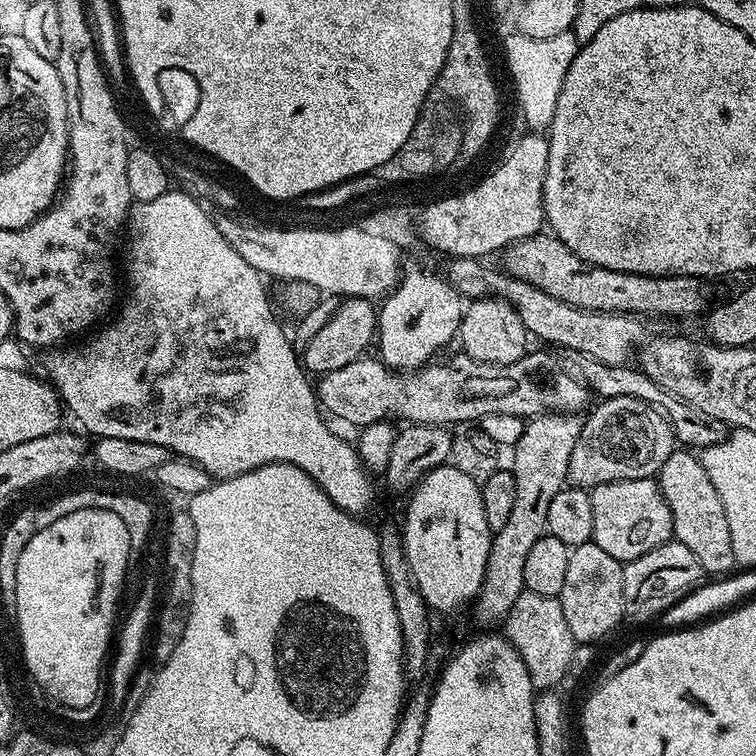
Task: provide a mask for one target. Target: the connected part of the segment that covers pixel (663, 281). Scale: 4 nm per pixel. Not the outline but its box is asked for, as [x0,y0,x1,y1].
[502,234,708,316]

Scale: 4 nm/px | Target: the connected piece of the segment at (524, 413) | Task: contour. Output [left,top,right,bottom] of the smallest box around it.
[314,351,590,426]

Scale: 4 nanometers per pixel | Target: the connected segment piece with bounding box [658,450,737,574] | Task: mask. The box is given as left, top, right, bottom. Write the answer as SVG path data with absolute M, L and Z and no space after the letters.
M688 450L672 452L660 468L658 483L660 492L666 498L666 506L670 508L674 539L693 552L705 573L731 573L737 567L737 562L734 542L730 542L730 522L726 522L722 498L718 498L718 490L714 490L714 482L710 482L710 474L706 474L699 455Z

